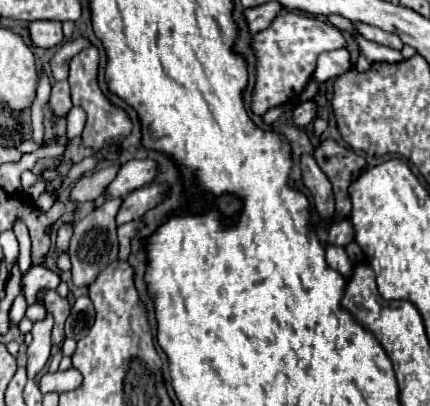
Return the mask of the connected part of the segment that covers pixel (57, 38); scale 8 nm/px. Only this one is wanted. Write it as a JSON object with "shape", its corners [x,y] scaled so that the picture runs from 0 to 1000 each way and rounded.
{"shape":[[[81,49],[67,59],[67,79],[72,79],[81,113],[91,113],[91,118],[123,118],[151,99],[147,74],[142,74],[142,54]]]}

